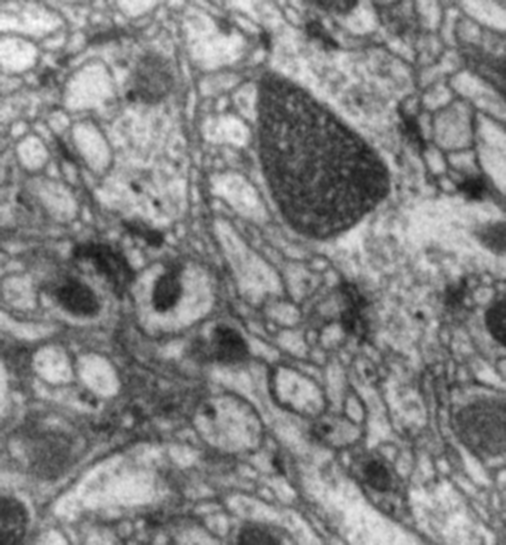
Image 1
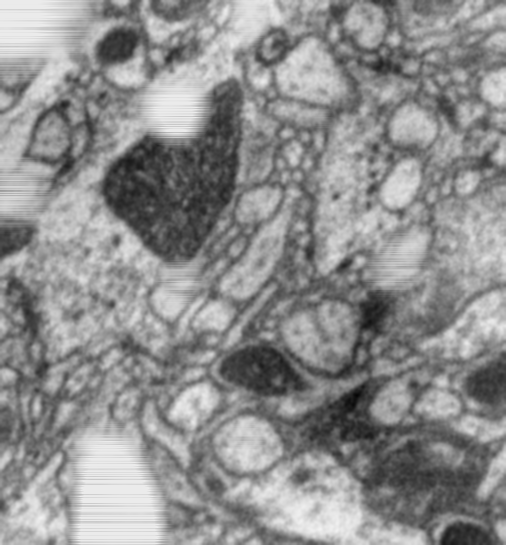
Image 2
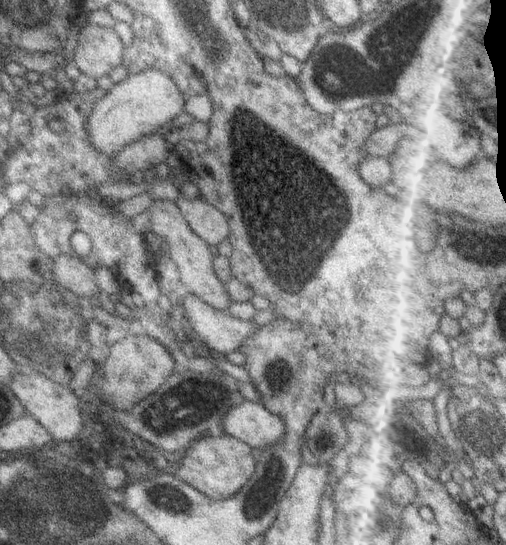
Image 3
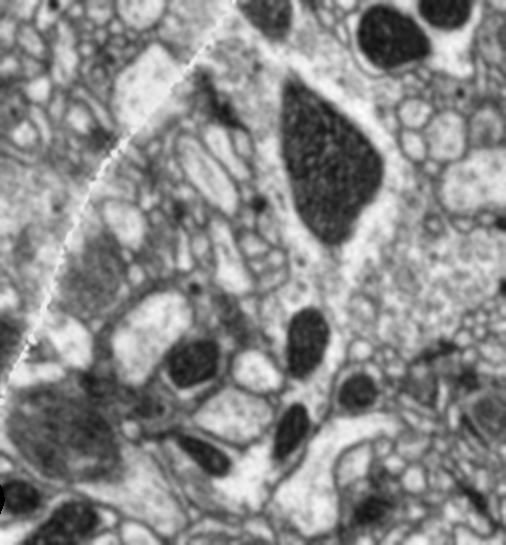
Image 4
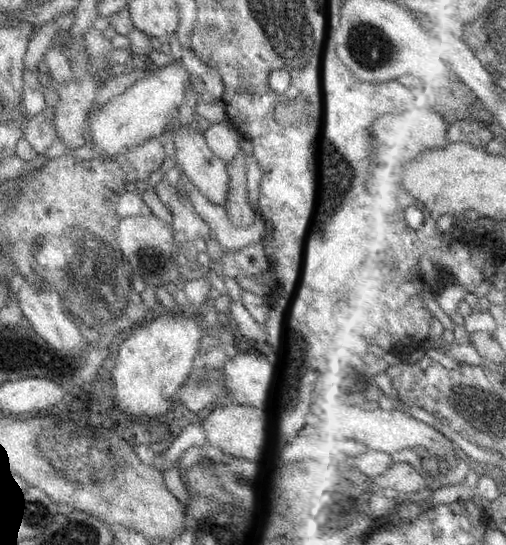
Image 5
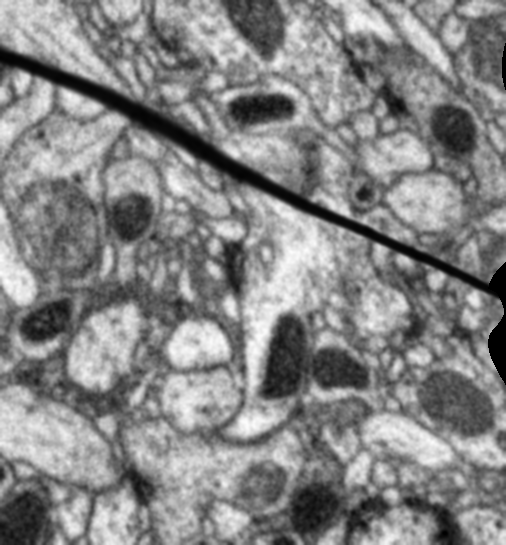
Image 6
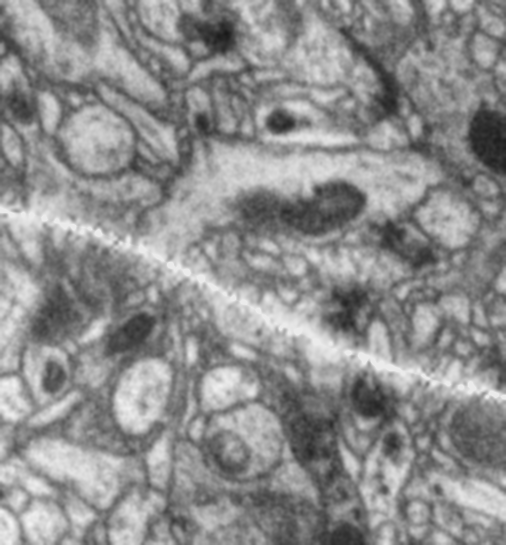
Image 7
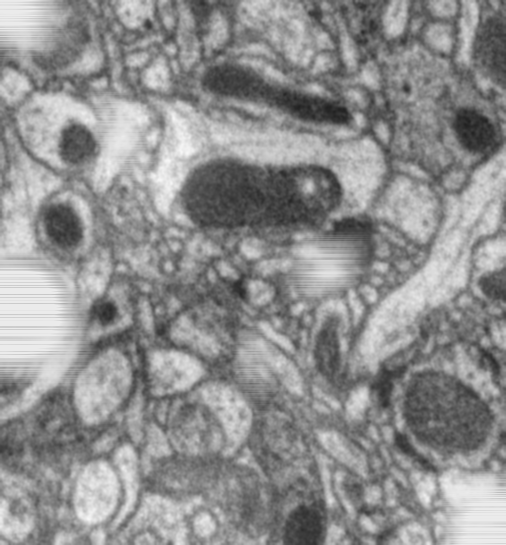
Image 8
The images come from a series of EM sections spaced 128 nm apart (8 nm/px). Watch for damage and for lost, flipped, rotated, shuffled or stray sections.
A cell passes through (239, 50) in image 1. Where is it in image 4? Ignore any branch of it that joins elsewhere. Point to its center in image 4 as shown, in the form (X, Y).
(154, 81)

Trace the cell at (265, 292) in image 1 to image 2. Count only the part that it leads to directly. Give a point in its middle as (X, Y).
(246, 278)

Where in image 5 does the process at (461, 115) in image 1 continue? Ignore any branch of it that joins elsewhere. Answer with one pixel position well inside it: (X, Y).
(414, 129)

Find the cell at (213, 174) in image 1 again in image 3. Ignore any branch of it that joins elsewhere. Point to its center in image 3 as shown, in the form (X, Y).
(206, 222)

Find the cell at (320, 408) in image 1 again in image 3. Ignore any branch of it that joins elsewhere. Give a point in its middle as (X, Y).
(252, 423)

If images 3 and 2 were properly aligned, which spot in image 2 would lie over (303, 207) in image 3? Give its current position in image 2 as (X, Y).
(159, 183)

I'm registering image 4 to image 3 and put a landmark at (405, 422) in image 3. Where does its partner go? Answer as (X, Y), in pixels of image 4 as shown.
(422, 405)

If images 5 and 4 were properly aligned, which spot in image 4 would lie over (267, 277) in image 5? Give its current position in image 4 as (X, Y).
(258, 261)

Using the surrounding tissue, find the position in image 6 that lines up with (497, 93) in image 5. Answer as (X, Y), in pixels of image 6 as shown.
(482, 118)

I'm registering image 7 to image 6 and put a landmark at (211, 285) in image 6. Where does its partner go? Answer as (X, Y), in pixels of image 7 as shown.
(250, 326)

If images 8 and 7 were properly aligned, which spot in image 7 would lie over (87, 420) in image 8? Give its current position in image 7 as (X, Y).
(124, 438)

